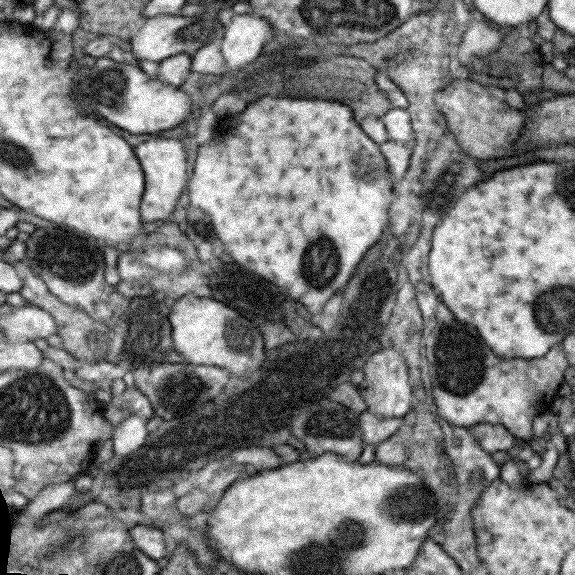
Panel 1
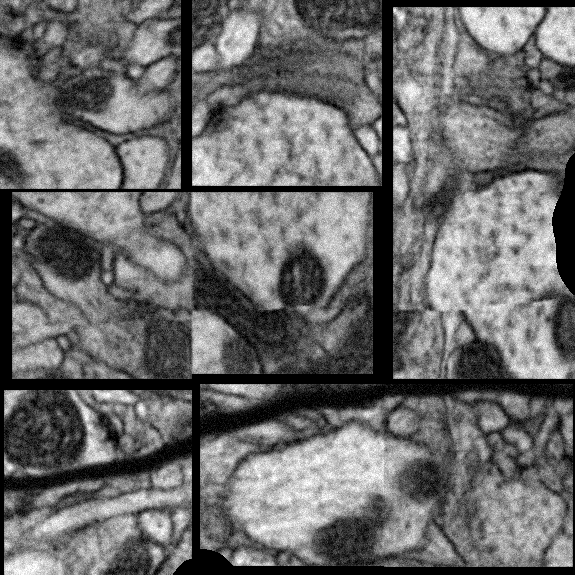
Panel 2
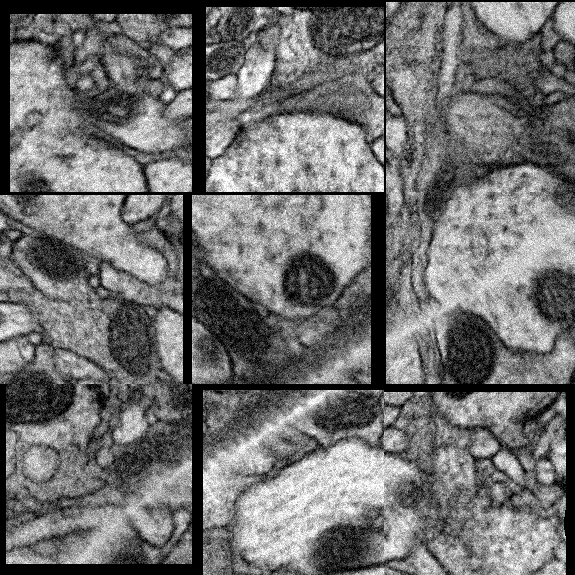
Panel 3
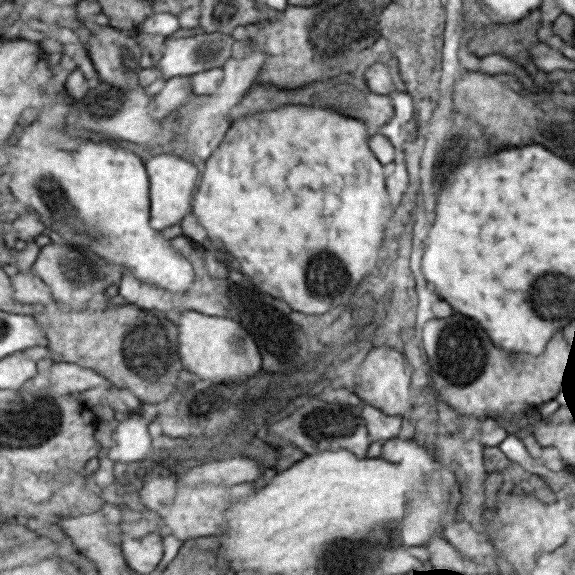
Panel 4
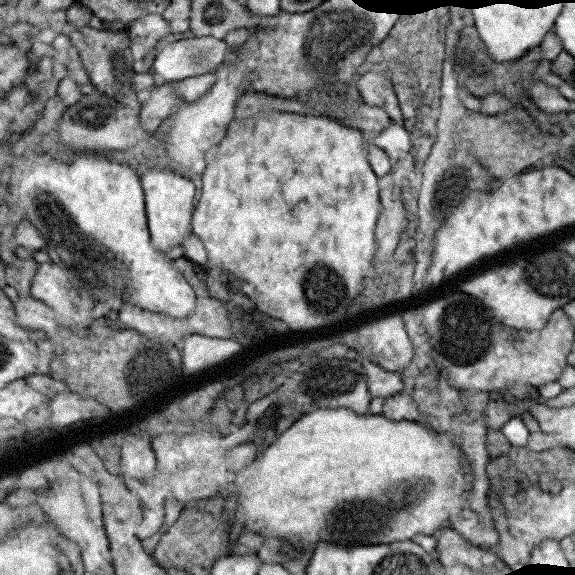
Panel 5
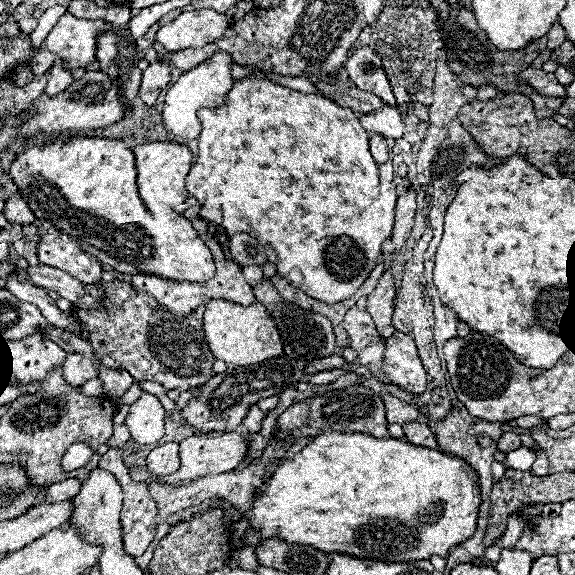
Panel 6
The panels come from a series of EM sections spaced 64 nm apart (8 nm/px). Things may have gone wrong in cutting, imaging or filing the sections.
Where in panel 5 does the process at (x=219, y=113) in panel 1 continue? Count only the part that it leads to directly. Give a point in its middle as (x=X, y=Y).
(x=249, y=104)

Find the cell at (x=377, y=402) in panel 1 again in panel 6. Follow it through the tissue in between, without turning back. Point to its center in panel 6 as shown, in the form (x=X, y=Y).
(x=401, y=363)

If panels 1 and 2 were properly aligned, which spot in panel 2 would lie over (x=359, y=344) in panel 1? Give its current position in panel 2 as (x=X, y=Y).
(x=361, y=359)

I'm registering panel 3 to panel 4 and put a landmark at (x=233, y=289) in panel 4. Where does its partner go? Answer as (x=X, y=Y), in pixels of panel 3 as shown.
(x=205, y=287)

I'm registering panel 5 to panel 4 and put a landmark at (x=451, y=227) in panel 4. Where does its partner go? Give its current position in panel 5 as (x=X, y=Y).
(x=473, y=252)

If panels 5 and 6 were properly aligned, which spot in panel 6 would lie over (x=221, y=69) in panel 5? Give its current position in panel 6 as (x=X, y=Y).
(x=221, y=41)

